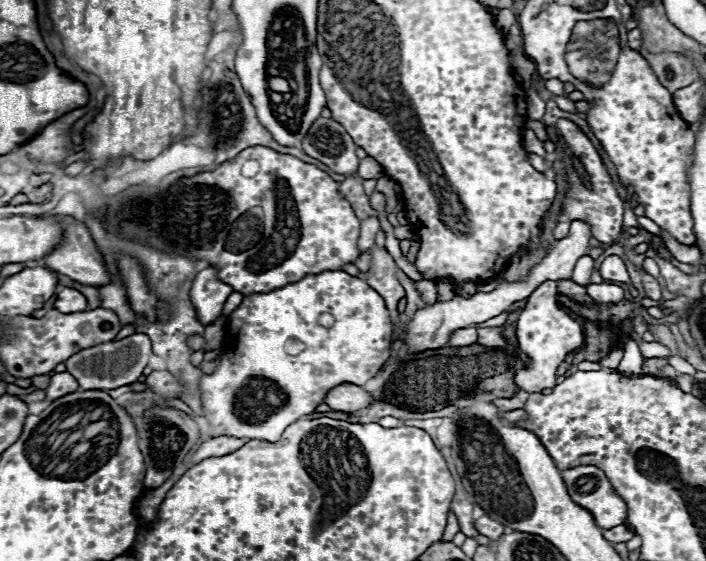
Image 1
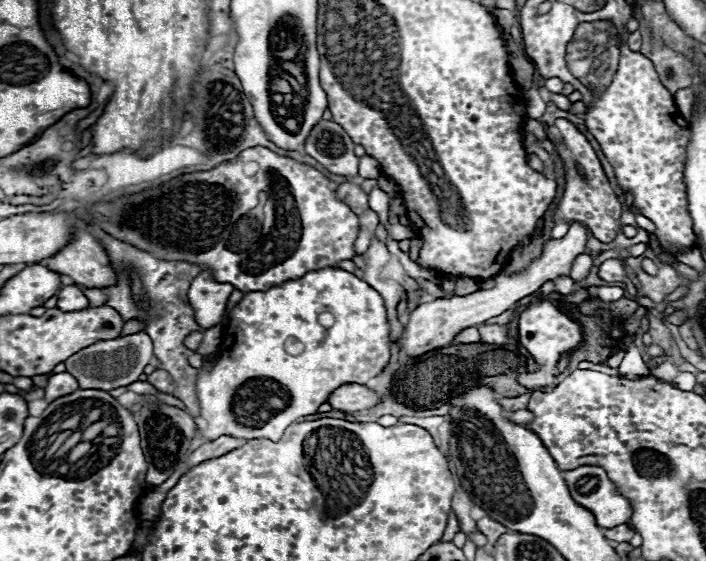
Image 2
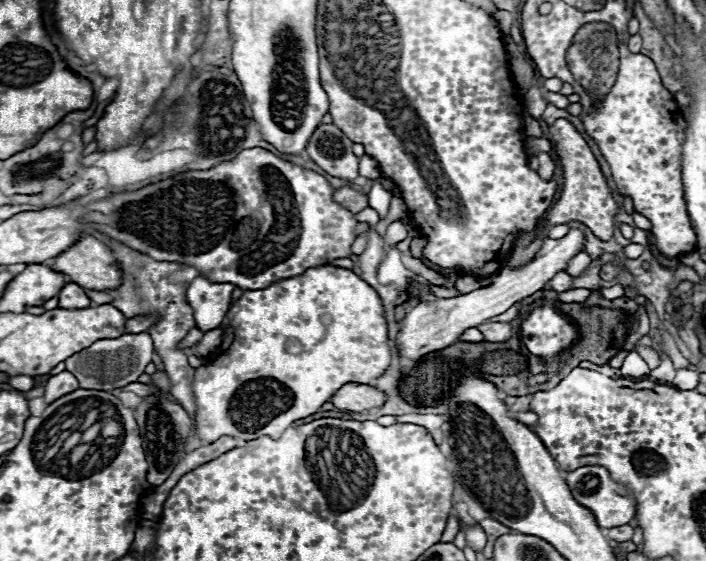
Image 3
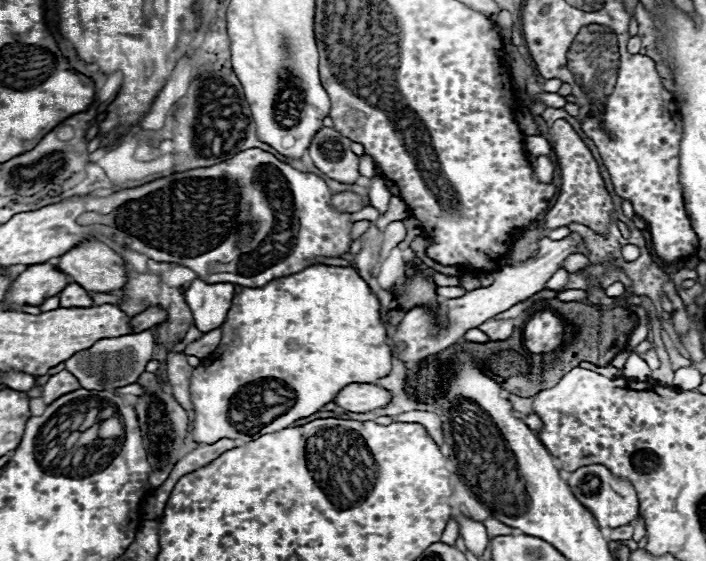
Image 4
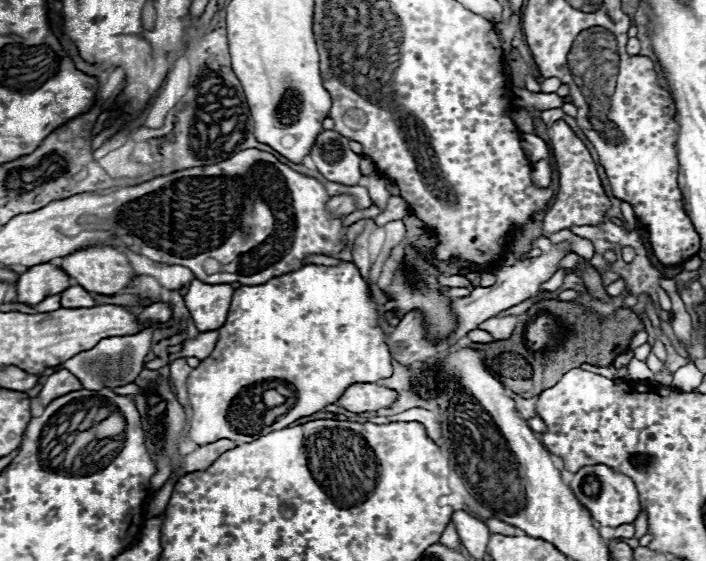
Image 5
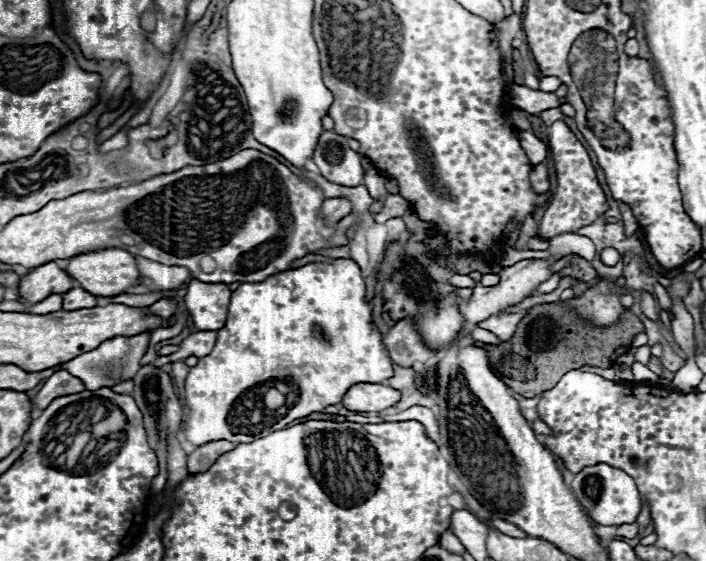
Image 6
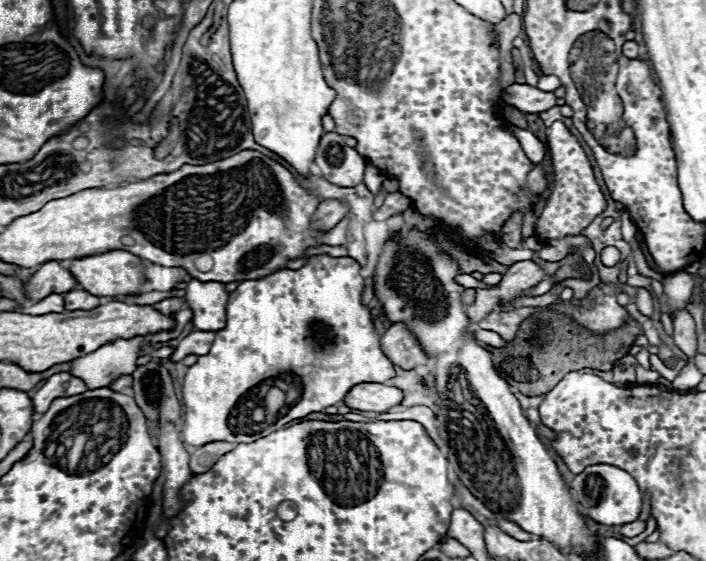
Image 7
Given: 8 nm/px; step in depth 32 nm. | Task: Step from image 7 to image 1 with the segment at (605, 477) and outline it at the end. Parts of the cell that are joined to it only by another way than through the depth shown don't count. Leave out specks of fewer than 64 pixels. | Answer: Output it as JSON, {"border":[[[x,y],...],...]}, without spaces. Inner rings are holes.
{"border":[[[574,466],[562,470],[562,478],[570,498],[594,516],[596,526],[610,530],[626,522],[626,504],[612,492],[610,482],[600,468]]]}

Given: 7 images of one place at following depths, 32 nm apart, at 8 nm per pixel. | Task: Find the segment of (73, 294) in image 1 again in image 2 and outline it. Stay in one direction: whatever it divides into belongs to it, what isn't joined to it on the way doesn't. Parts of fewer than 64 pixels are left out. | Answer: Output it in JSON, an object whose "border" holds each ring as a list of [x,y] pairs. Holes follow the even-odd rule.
{"border":[[[64,286],[64,288],[58,292],[56,308],[60,308],[62,312],[84,310],[84,308],[88,308],[88,298],[82,294],[80,288],[76,288],[76,286]]]}

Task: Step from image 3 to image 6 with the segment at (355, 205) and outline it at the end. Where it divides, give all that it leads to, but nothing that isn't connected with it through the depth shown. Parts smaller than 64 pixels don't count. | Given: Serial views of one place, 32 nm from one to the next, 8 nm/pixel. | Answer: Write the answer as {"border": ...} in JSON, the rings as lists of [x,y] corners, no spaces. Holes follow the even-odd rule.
{"border":[[[328,198],[322,206],[322,214],[328,218],[328,222],[338,222],[346,214],[352,212],[352,202],[348,198]]]}

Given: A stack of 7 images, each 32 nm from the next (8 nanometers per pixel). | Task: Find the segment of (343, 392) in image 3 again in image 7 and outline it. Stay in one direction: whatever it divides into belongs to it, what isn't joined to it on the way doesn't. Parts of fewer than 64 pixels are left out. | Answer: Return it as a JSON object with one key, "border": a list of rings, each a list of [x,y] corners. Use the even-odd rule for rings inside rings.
{"border":[[[362,382],[350,388],[350,392],[344,398],[344,404],[350,410],[362,410],[362,412],[388,412],[392,406],[398,406],[402,400],[402,392],[398,388],[376,384],[376,382]]]}

